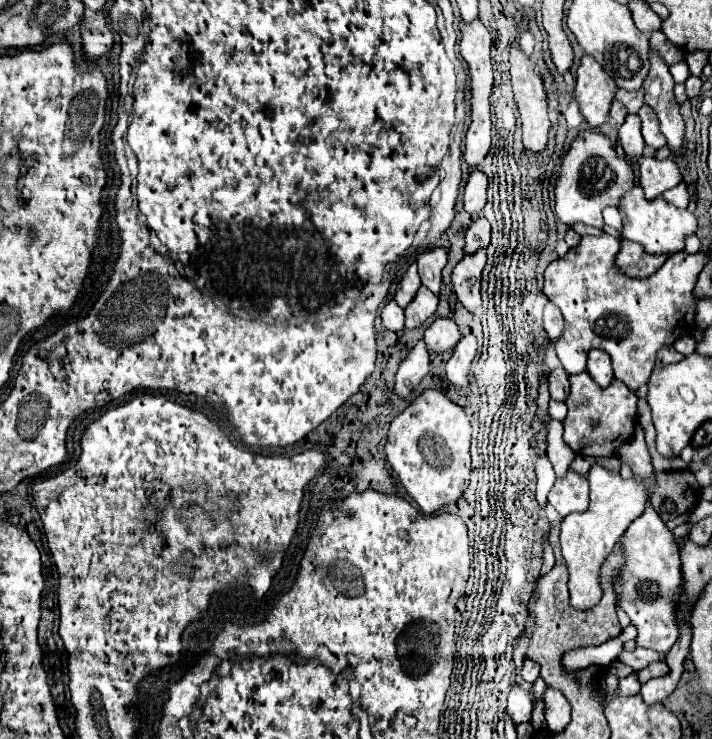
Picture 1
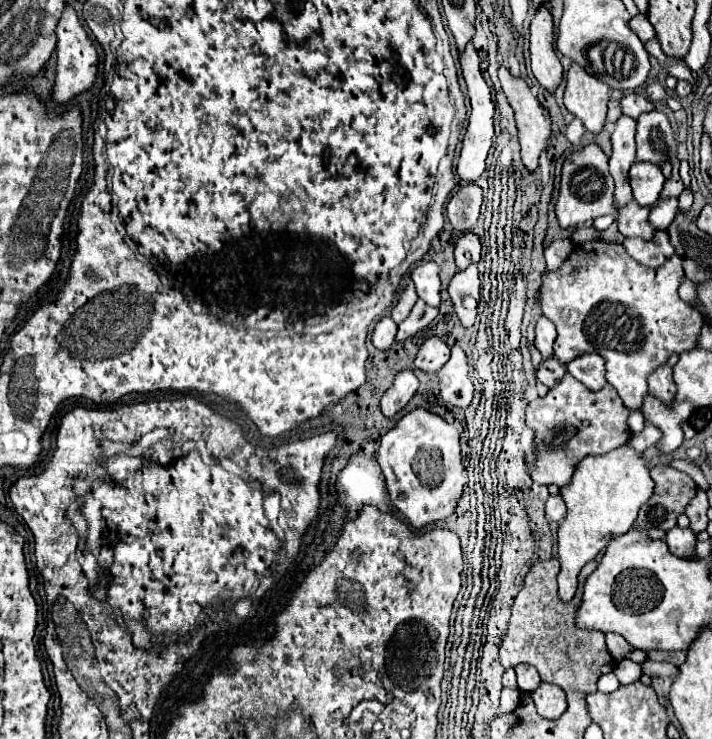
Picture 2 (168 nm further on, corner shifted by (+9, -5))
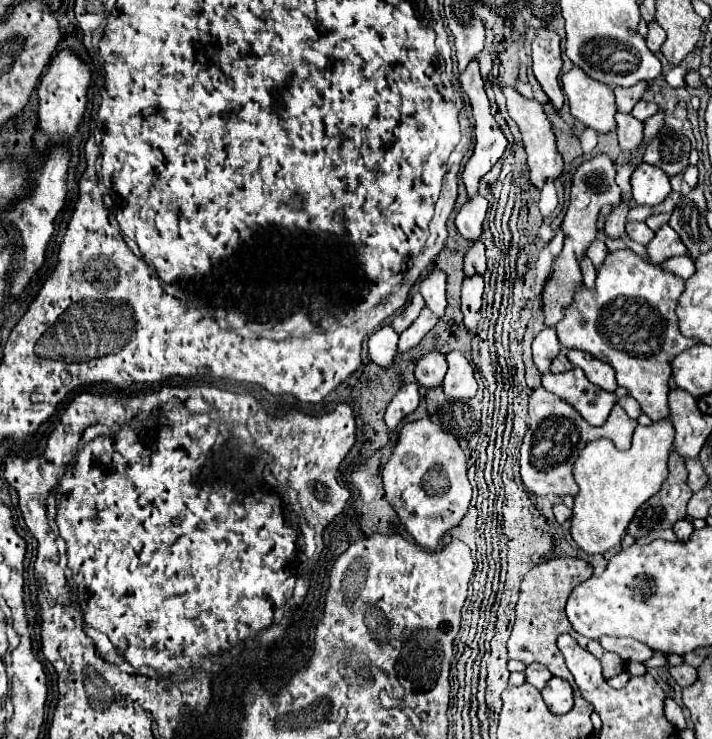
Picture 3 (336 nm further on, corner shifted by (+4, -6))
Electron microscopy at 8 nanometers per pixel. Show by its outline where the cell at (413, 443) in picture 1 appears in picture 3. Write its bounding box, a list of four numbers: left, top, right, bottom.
[383,418,471,550]

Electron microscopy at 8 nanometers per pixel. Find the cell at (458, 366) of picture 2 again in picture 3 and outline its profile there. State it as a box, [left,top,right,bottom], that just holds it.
[443,352,477,400]

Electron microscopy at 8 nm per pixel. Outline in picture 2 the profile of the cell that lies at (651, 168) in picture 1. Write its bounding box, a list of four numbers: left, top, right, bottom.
[630,161,664,205]

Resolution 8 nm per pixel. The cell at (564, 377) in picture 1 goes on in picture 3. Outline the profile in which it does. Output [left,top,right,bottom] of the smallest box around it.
[551,350,573,374]

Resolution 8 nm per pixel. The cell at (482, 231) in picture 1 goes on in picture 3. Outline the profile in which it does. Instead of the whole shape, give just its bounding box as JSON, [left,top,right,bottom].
[465,242,485,276]

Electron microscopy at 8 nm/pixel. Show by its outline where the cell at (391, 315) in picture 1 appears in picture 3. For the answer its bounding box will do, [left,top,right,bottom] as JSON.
[367,326,397,368]

